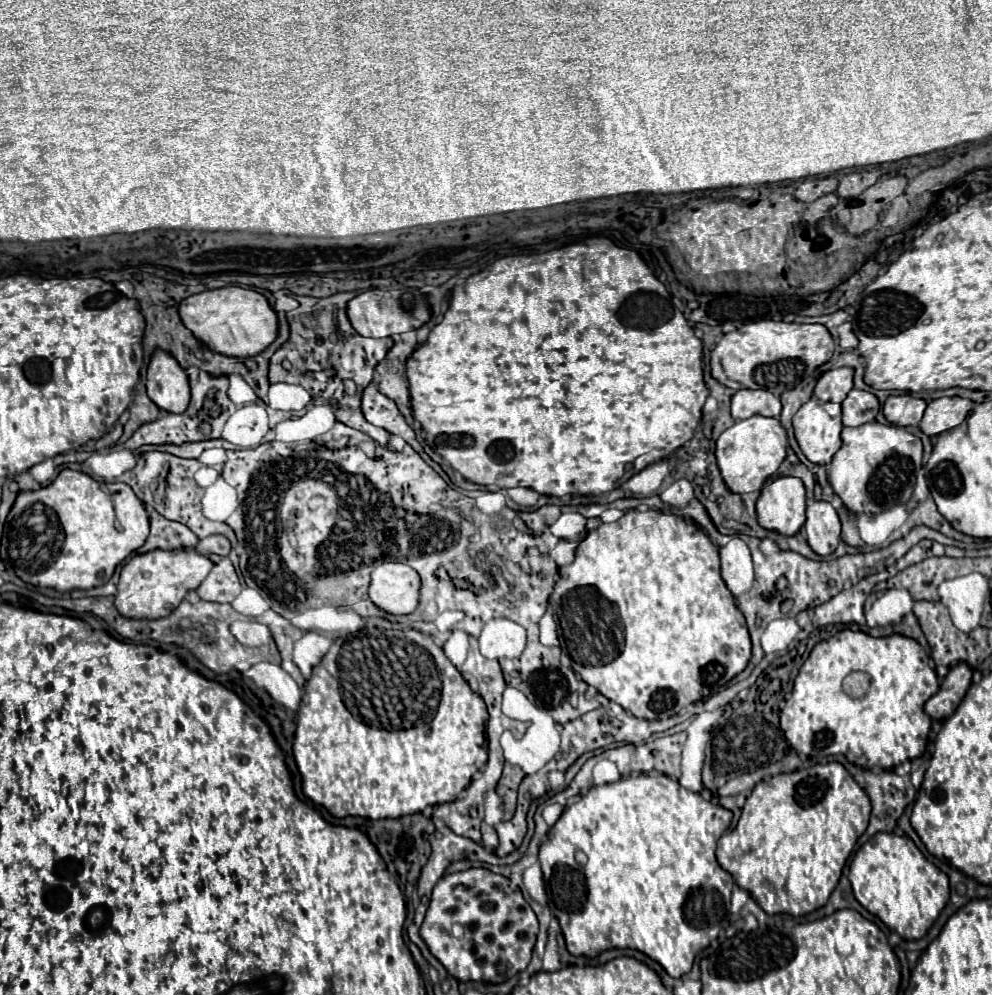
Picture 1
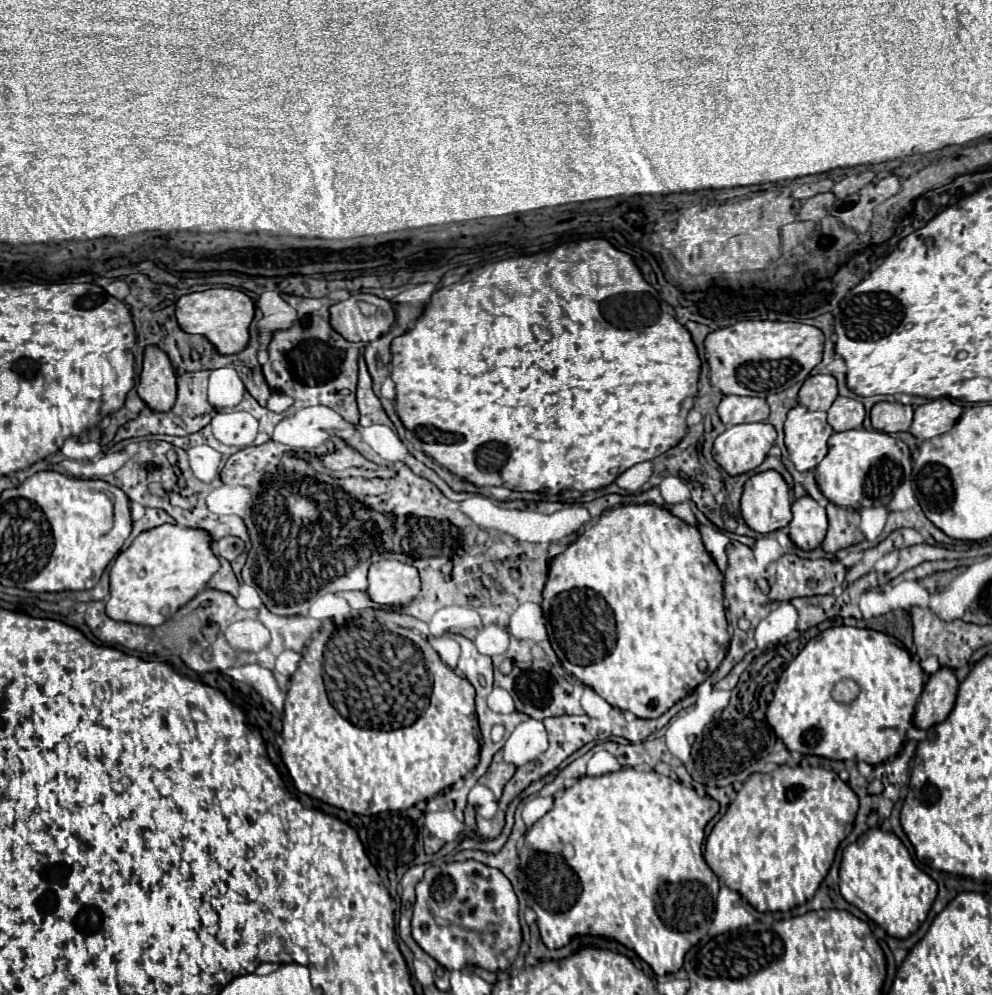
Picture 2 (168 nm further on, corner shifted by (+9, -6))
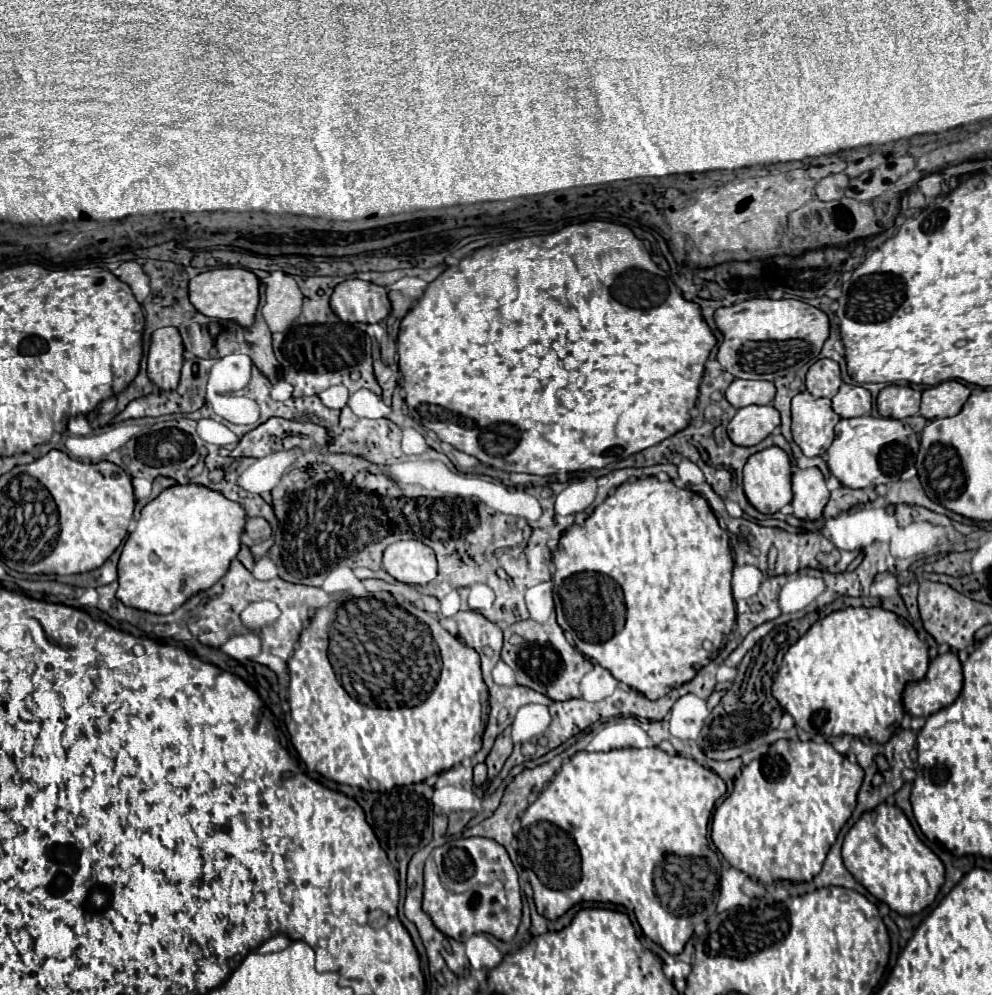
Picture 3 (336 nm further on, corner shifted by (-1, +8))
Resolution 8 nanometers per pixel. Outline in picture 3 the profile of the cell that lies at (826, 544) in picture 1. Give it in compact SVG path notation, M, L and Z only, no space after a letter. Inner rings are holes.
M806 468L792 476L792 508L794 516L800 520L814 522L822 516L824 506L830 500L830 490L826 488L824 476L818 468Z

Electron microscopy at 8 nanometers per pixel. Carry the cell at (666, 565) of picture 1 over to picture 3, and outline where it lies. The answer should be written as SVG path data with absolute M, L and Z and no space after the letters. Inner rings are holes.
M652 476L652 478L624 482L622 486L618 486L616 494L608 496L600 506L596 506L592 516L588 516L582 526L574 524L562 534L558 548L552 554L552 562L554 562L554 592L562 600L564 616L570 626L574 646L586 658L592 658L596 664L606 668L616 680L638 690L648 700L658 700L658 698L666 696L672 688L678 688L678 686L690 682L714 658L712 652L706 652L702 648L702 642L710 640L714 644L714 648L720 650L732 632L732 626L736 620L736 608L734 608L734 598L732 598L732 588L730 588L734 562L732 562L732 550L728 544L728 532L718 526L718 520L716 520L712 508L700 494L686 490L686 488L678 488L672 480L660 482L658 478Z

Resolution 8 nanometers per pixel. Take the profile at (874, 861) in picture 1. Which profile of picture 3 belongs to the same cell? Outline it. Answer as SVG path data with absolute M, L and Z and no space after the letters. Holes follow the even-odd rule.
M880 804L848 830L842 846L842 860L848 872L880 902L902 916L914 916L928 908L944 884L944 864L916 836L912 824L898 806Z

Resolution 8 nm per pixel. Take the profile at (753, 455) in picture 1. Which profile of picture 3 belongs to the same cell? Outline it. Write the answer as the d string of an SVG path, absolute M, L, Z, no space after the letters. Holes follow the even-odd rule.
M746 406L728 424L728 436L736 446L756 446L780 426L780 412L774 406Z

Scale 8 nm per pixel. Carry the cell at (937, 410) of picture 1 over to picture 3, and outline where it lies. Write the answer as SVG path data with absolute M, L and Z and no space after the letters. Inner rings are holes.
M948 380L938 386L926 388L922 392L922 406L920 406L920 416L928 420L936 418L950 418L960 412L964 402L970 396L970 388L964 386L962 382Z

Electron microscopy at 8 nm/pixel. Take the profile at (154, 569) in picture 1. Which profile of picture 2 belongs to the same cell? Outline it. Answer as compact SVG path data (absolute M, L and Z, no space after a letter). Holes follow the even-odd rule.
M160 524L144 530L134 542L118 554L110 570L110 600L106 614L112 620L160 626L172 618L178 608L188 604L204 590L208 580L220 570L220 560L212 550L214 540L208 530L180 524Z

